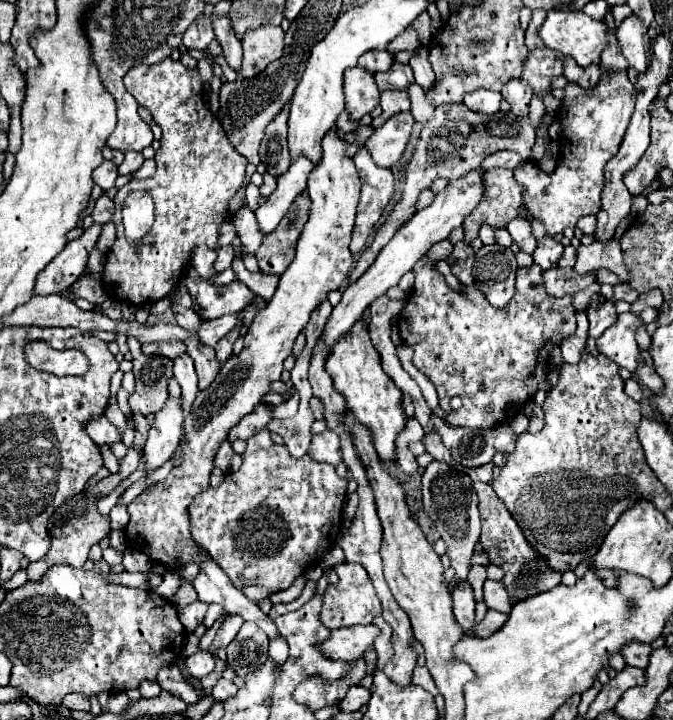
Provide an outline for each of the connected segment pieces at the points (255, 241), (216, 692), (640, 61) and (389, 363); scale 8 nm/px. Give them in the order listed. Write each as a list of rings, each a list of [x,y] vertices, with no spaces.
[[[241,207],[233,216],[233,223],[241,240],[244,254],[255,254],[262,243],[263,236],[259,232],[254,212],[249,207]]]
[[[221,678],[217,684],[215,684],[215,688],[213,688],[213,698],[215,700],[227,700],[227,698],[231,698],[233,694],[237,692],[237,686],[233,684],[233,682],[229,682],[229,680],[225,680],[225,678]]]
[[[631,14],[617,28],[617,38],[623,48],[623,56],[637,70],[645,72],[651,58],[651,38],[647,34],[647,26],[639,16]]]
[[[387,296],[377,298],[369,306],[369,316],[371,316],[369,334],[371,334],[371,340],[373,340],[375,348],[381,354],[383,370],[395,380],[395,384],[399,388],[403,388],[403,392],[409,392],[409,396],[411,396],[415,406],[415,417],[427,434],[434,431],[431,421],[432,411],[421,392],[419,392],[419,386],[415,384],[415,380],[401,368],[401,362],[399,362],[397,354],[395,354],[395,344],[391,342],[391,318],[397,316],[401,306],[403,306],[403,302],[395,302],[395,300],[387,298]]]

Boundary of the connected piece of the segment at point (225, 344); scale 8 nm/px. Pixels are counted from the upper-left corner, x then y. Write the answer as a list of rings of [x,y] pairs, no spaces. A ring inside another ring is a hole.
[[[237,326],[237,330],[231,330],[229,334],[225,334],[225,338],[221,338],[221,342],[217,342],[215,346],[215,352],[217,352],[217,360],[223,364],[229,356],[231,356],[231,348],[233,348],[233,342],[241,336],[241,328]]]

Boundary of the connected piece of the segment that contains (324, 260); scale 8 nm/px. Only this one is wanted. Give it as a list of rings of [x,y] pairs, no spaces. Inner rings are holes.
[[[329,130],[321,146],[323,160],[311,170],[307,184],[307,194],[311,198],[309,220],[297,242],[297,256],[293,264],[281,276],[271,302],[257,312],[253,324],[249,326],[243,352],[239,356],[231,356],[221,366],[209,390],[199,392],[193,400],[193,410],[183,422],[182,447],[187,447],[187,454],[182,456],[179,467],[127,506],[131,516],[125,526],[127,546],[147,554],[153,562],[161,562],[171,570],[177,570],[189,562],[201,564],[209,558],[205,552],[197,550],[195,542],[191,542],[187,508],[199,492],[209,488],[211,466],[215,466],[213,458],[229,430],[237,426],[243,416],[251,414],[253,406],[257,406],[257,402],[261,402],[261,398],[271,390],[271,382],[281,378],[283,360],[291,354],[295,338],[307,326],[311,312],[321,304],[321,300],[325,300],[327,292],[341,288],[353,266],[349,242],[355,226],[361,180],[339,134]]]

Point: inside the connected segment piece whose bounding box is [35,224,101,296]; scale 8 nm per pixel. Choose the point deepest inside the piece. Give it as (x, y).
(67, 267)

